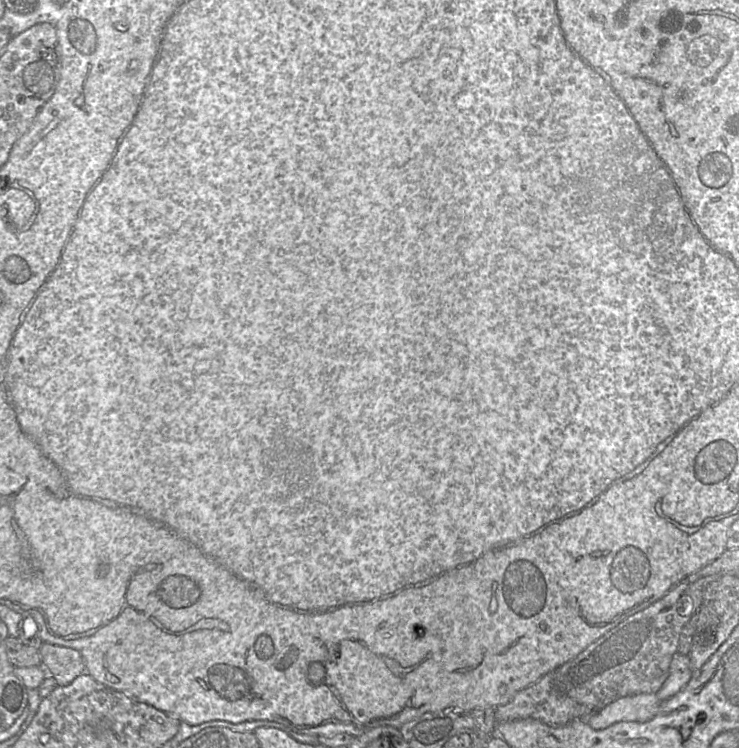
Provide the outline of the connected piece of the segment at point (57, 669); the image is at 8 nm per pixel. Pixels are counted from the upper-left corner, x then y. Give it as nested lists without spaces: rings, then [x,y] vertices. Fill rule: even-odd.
[[[43,642],[38,649],[41,666],[51,675],[57,686],[69,685],[85,672],[85,662],[74,648]]]

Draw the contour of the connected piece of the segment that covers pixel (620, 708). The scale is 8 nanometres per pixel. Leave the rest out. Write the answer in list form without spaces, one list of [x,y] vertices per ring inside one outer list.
[[[656,693],[624,696],[583,718],[593,729],[603,729],[621,721],[646,722],[659,711],[661,701]]]

